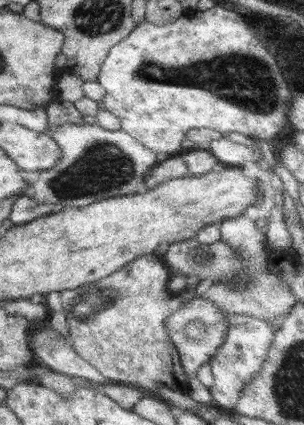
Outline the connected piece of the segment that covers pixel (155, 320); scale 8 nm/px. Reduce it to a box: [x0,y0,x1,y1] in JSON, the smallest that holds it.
[60,255,192,395]

